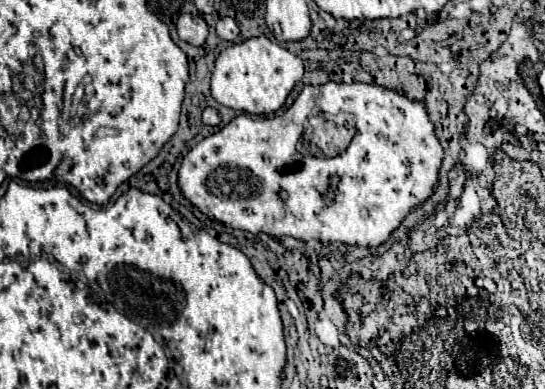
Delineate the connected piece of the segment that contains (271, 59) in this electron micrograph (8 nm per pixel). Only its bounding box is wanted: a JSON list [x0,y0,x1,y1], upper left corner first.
[212,37,304,115]

